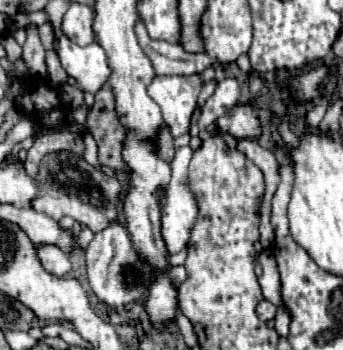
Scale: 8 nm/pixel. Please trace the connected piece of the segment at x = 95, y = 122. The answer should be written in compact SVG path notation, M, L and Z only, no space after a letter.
M104 85L96 93L96 103L92 111L88 113L86 127L98 143L98 161L110 169L128 171L120 155L122 141L124 141L124 129L120 129L120 123L114 111L114 97L108 85Z

